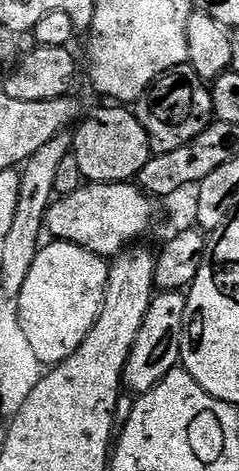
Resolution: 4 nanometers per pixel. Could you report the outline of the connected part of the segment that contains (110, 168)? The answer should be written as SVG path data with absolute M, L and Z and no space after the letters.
M126 107L110 108L114 109L96 110L90 118L87 116L72 133L72 156L76 159L76 163L80 163L83 178L87 182L99 185L133 182L144 167L144 163L148 163L152 155L150 137L144 131L137 112L130 110L129 113L126 110L129 108Z

